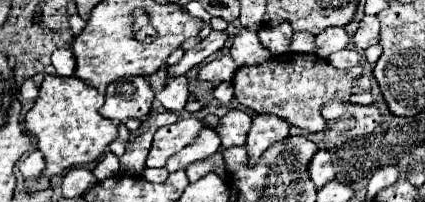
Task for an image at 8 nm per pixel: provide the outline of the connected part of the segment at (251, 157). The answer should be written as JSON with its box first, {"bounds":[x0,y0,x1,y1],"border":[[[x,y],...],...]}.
{"bounds":[246,115,290,165],"border":[[[254,115],[252,127],[248,131],[246,151],[248,151],[248,165],[256,165],[266,149],[274,143],[288,137],[290,125],[274,115]]]}

